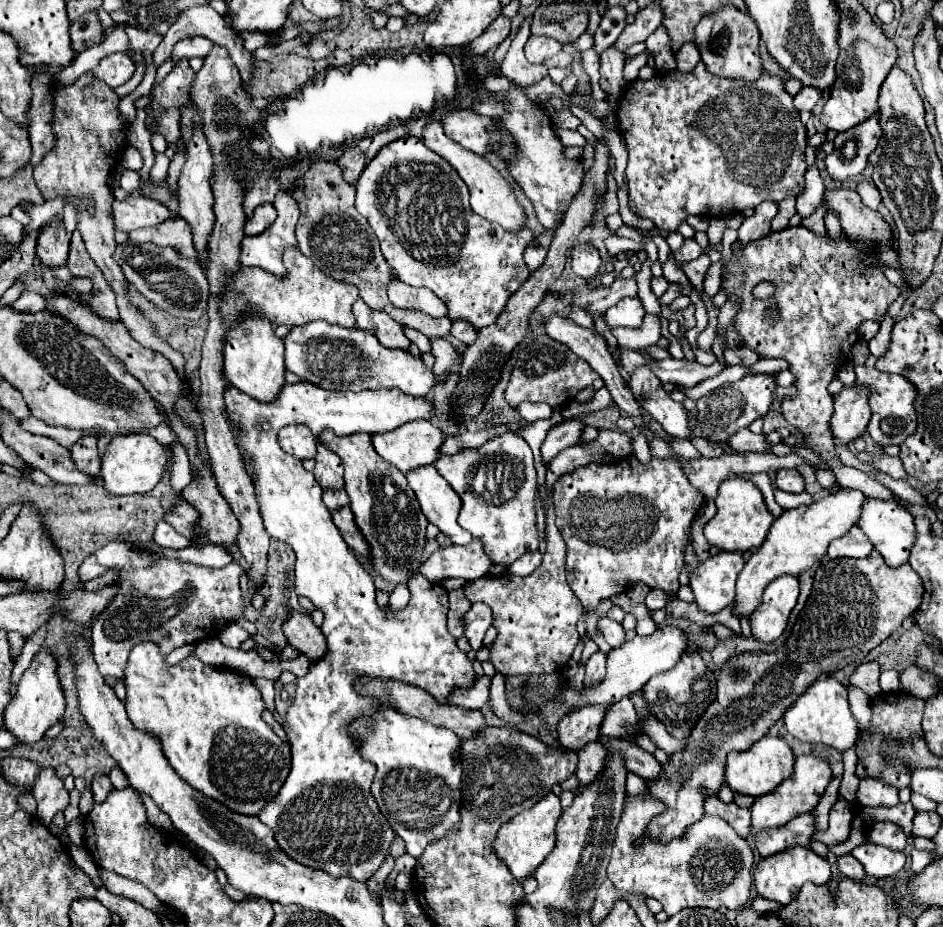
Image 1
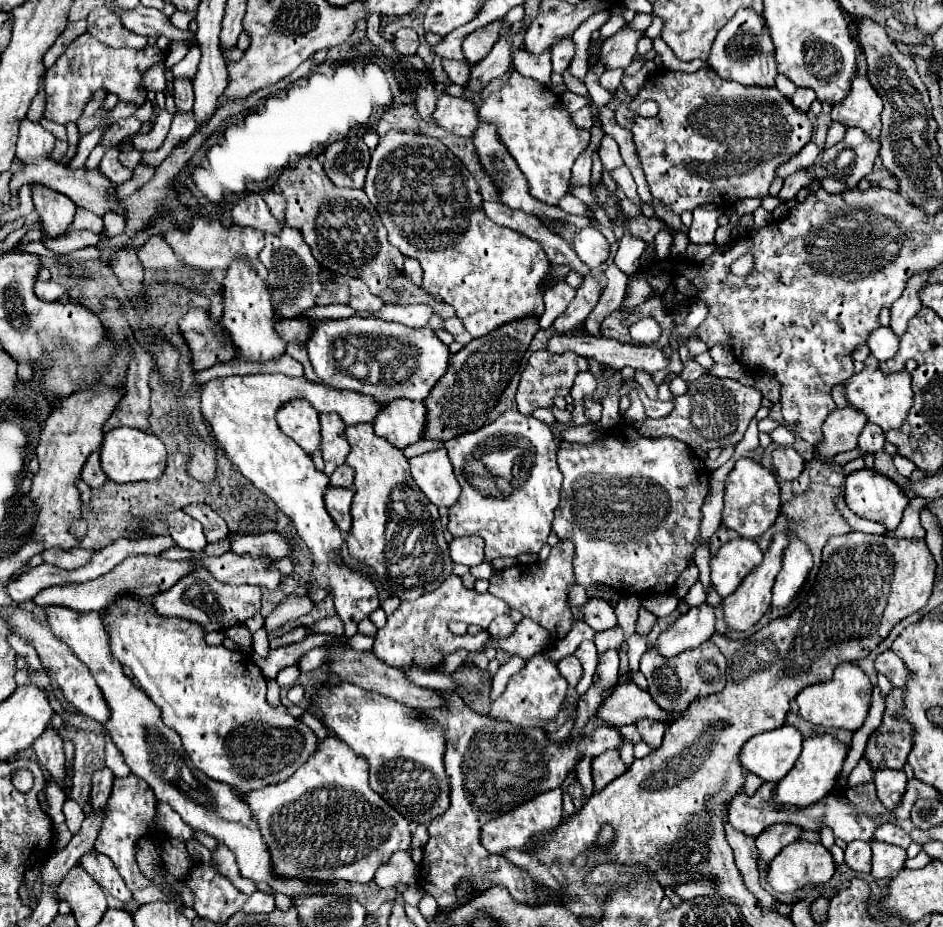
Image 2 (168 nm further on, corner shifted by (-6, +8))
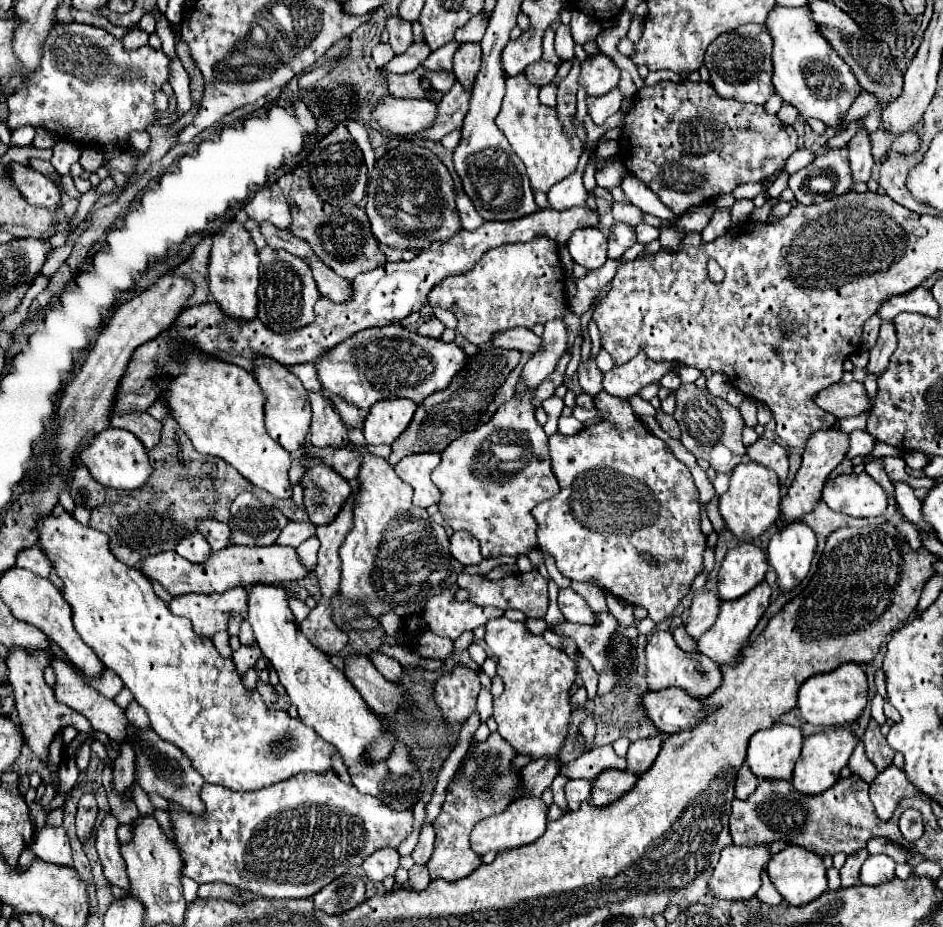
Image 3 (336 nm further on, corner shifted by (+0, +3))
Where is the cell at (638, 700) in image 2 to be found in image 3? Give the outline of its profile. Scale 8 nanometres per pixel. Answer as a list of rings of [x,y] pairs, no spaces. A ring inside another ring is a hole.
[[[683,689],[647,691],[641,697],[639,709],[663,735],[693,729],[697,721],[705,715],[701,701],[689,697]]]

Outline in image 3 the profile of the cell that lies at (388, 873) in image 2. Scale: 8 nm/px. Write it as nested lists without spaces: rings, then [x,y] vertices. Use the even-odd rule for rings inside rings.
[[[389,847],[377,849],[371,857],[363,861],[365,875],[371,881],[383,881],[385,877],[391,877],[397,867],[399,867],[399,853]]]

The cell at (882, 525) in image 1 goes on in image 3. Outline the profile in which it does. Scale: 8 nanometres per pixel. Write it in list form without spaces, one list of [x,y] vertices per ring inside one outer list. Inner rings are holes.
[[[867,473],[839,475],[823,487],[823,501],[851,517],[879,517],[887,509],[885,489]]]

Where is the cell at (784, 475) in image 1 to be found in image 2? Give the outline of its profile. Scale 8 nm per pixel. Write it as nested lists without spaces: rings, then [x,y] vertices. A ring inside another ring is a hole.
[[[777,448],[771,452],[773,468],[779,480],[795,480],[803,470],[803,458],[793,448]]]

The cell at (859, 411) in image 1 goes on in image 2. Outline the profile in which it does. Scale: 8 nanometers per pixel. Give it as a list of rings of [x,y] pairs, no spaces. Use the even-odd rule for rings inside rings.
[[[851,406],[831,412],[831,416],[827,416],[823,422],[823,436],[819,444],[815,444],[815,458],[819,456],[823,460],[831,460],[841,452],[853,450],[865,422],[867,418],[861,412],[855,412]]]

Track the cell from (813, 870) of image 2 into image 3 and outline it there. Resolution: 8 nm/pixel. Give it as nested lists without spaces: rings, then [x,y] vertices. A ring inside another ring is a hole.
[[[789,845],[787,849],[779,851],[777,855],[771,857],[771,861],[767,865],[767,873],[769,873],[769,879],[775,885],[775,889],[781,893],[781,897],[789,905],[797,905],[797,907],[811,903],[813,899],[817,899],[821,893],[827,891],[825,871],[827,871],[827,867],[823,865],[823,857],[817,857],[817,853],[813,853],[809,849],[801,849],[797,845]]]

